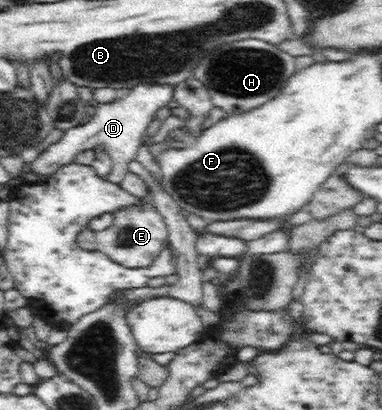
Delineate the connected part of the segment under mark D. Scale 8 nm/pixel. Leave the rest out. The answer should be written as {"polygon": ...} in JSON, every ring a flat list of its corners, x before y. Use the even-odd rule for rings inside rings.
{"polygon":[[139,84,120,93,113,103,97,105,95,115,91,120,86,124,64,130,64,136,58,142,39,153,39,156,32,163,25,165,25,174,34,172,48,177,61,166,73,163,77,153,86,149,103,148,113,162,111,173,107,175,106,180,120,185,123,175,128,171,128,163,135,159,137,151,141,147,141,139,146,134,149,123,154,120,159,109,166,107,169,101,175,99,175,88,176,84]]}

